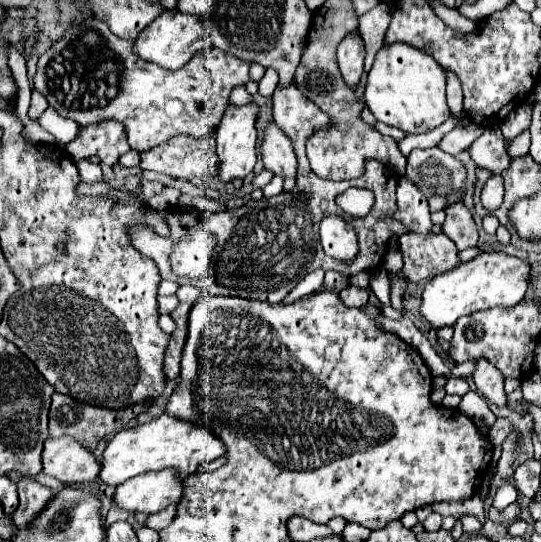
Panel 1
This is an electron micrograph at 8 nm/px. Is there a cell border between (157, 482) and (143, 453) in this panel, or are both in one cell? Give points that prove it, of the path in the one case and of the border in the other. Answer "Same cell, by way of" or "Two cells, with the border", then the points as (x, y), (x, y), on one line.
Two cells, with the border (114, 488), (123, 481), (131, 479), (131, 477), (141, 476), (150, 472), (161, 472), (163, 469), (170, 469), (174, 472), (175, 479), (181, 482)

